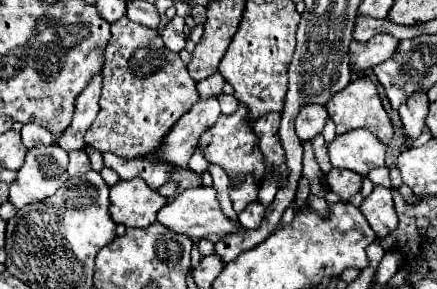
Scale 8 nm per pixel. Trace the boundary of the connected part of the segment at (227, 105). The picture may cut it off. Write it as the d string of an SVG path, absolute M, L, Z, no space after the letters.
M220 93L220 95L218 95L218 101L220 101L220 107L222 107L222 113L224 113L224 115L230 115L230 113L234 113L234 111L238 109L238 101L234 99L234 95L224 95L224 93Z

